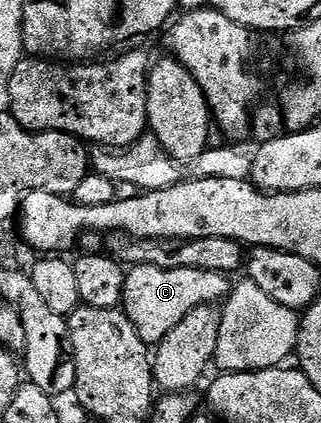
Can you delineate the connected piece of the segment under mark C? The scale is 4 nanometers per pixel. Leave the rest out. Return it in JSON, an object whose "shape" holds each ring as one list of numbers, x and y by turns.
{"shape":[[138,264,127,269,128,278,124,287,122,310,134,322,138,334,144,343,155,346,190,314,190,310,200,308,204,304,215,305,229,295,229,277,223,272,210,270,166,270,158,266]]}

